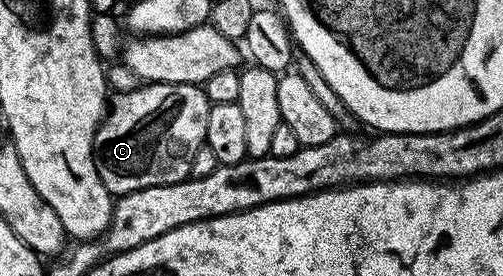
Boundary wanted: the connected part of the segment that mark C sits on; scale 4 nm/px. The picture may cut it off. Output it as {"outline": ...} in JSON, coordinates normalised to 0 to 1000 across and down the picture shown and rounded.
{"outline":[[[296,297],[276,304],[270,326],[252,326],[231,355],[227,344],[181,514],[181,572],[209,681],[223,710],[235,710],[280,681],[370,652],[380,627],[384,565],[392,565],[412,511],[417,402],[410,333],[402,308],[386,297]]]}

